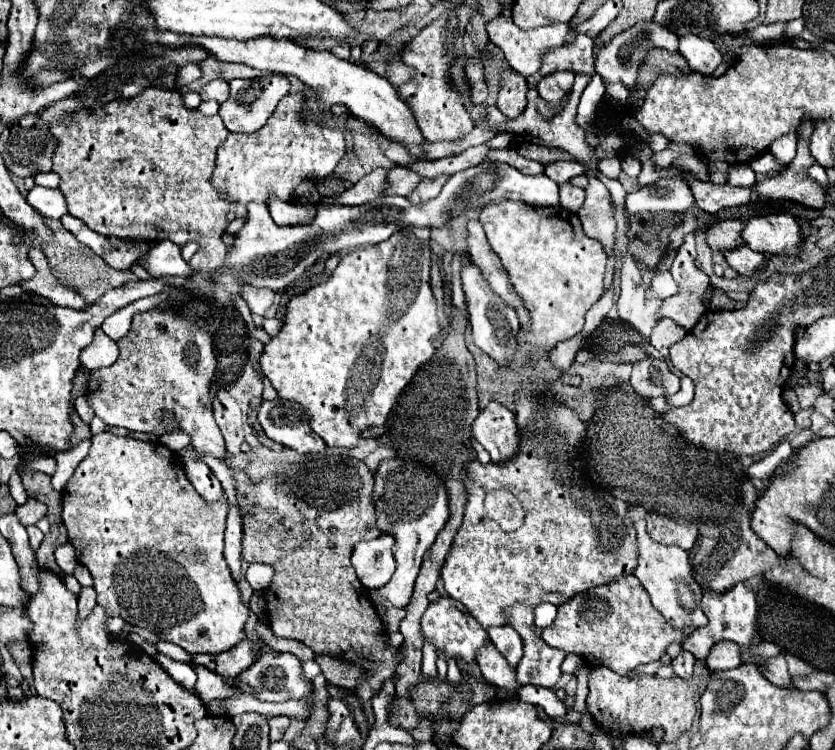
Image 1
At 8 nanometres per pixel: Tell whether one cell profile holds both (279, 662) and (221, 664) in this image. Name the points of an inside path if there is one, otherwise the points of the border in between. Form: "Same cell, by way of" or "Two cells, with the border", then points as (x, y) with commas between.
Two cells, with the border (231, 681), (235, 677), (237, 677), (237, 675), (240, 675), (243, 671), (245, 671), (245, 669), (248, 669), (258, 659), (257, 653)

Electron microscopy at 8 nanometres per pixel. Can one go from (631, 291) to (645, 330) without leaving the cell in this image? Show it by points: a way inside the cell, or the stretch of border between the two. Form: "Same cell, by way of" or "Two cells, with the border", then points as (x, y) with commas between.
Same cell, by way of (638, 311)

